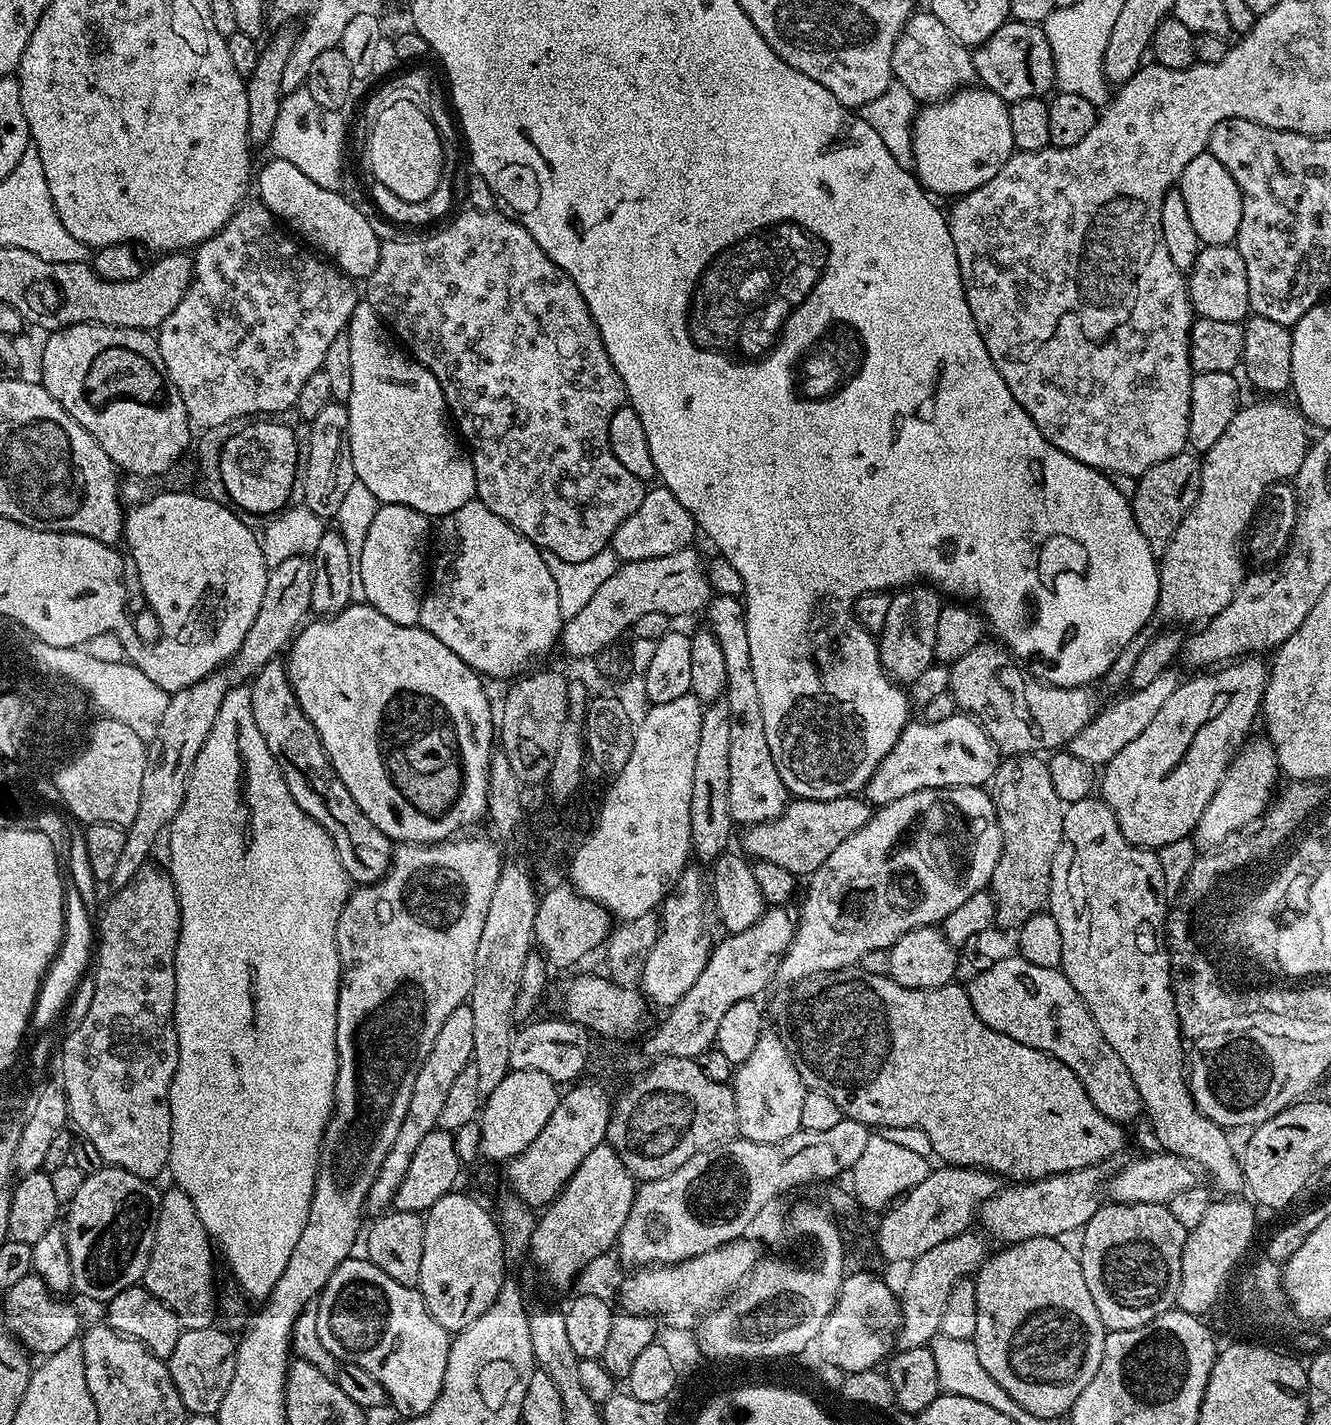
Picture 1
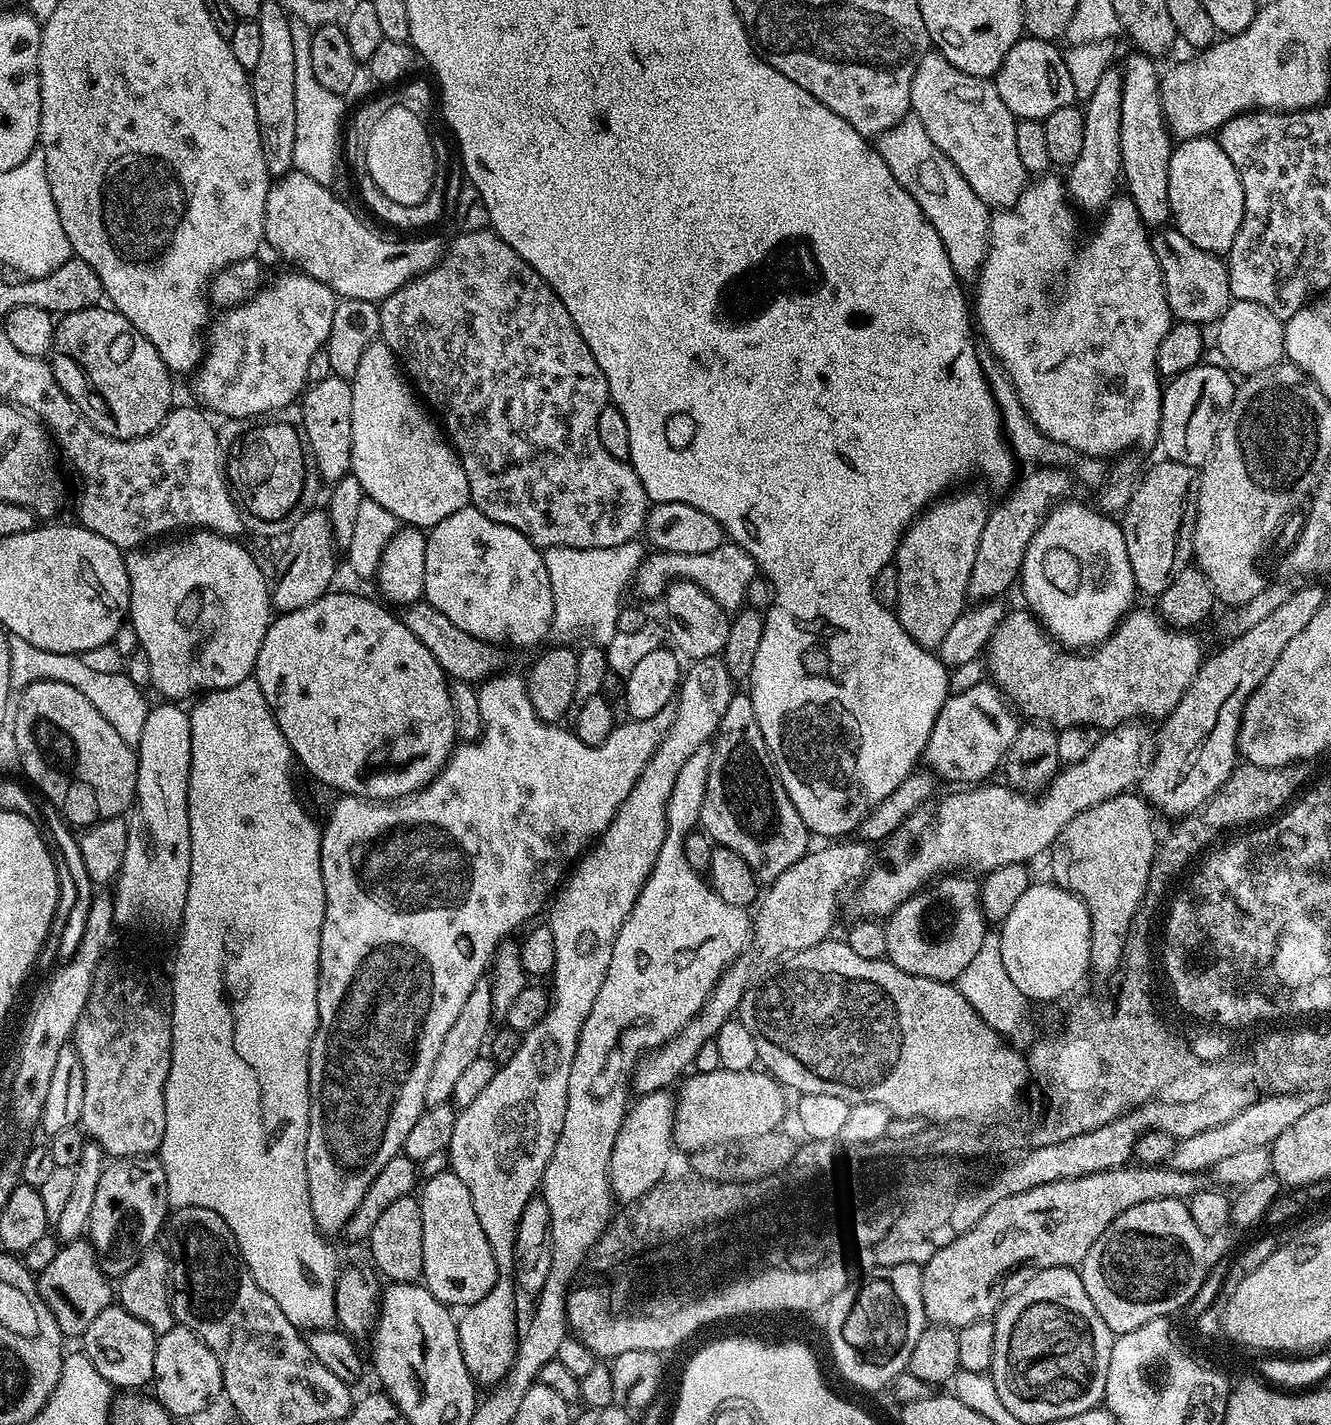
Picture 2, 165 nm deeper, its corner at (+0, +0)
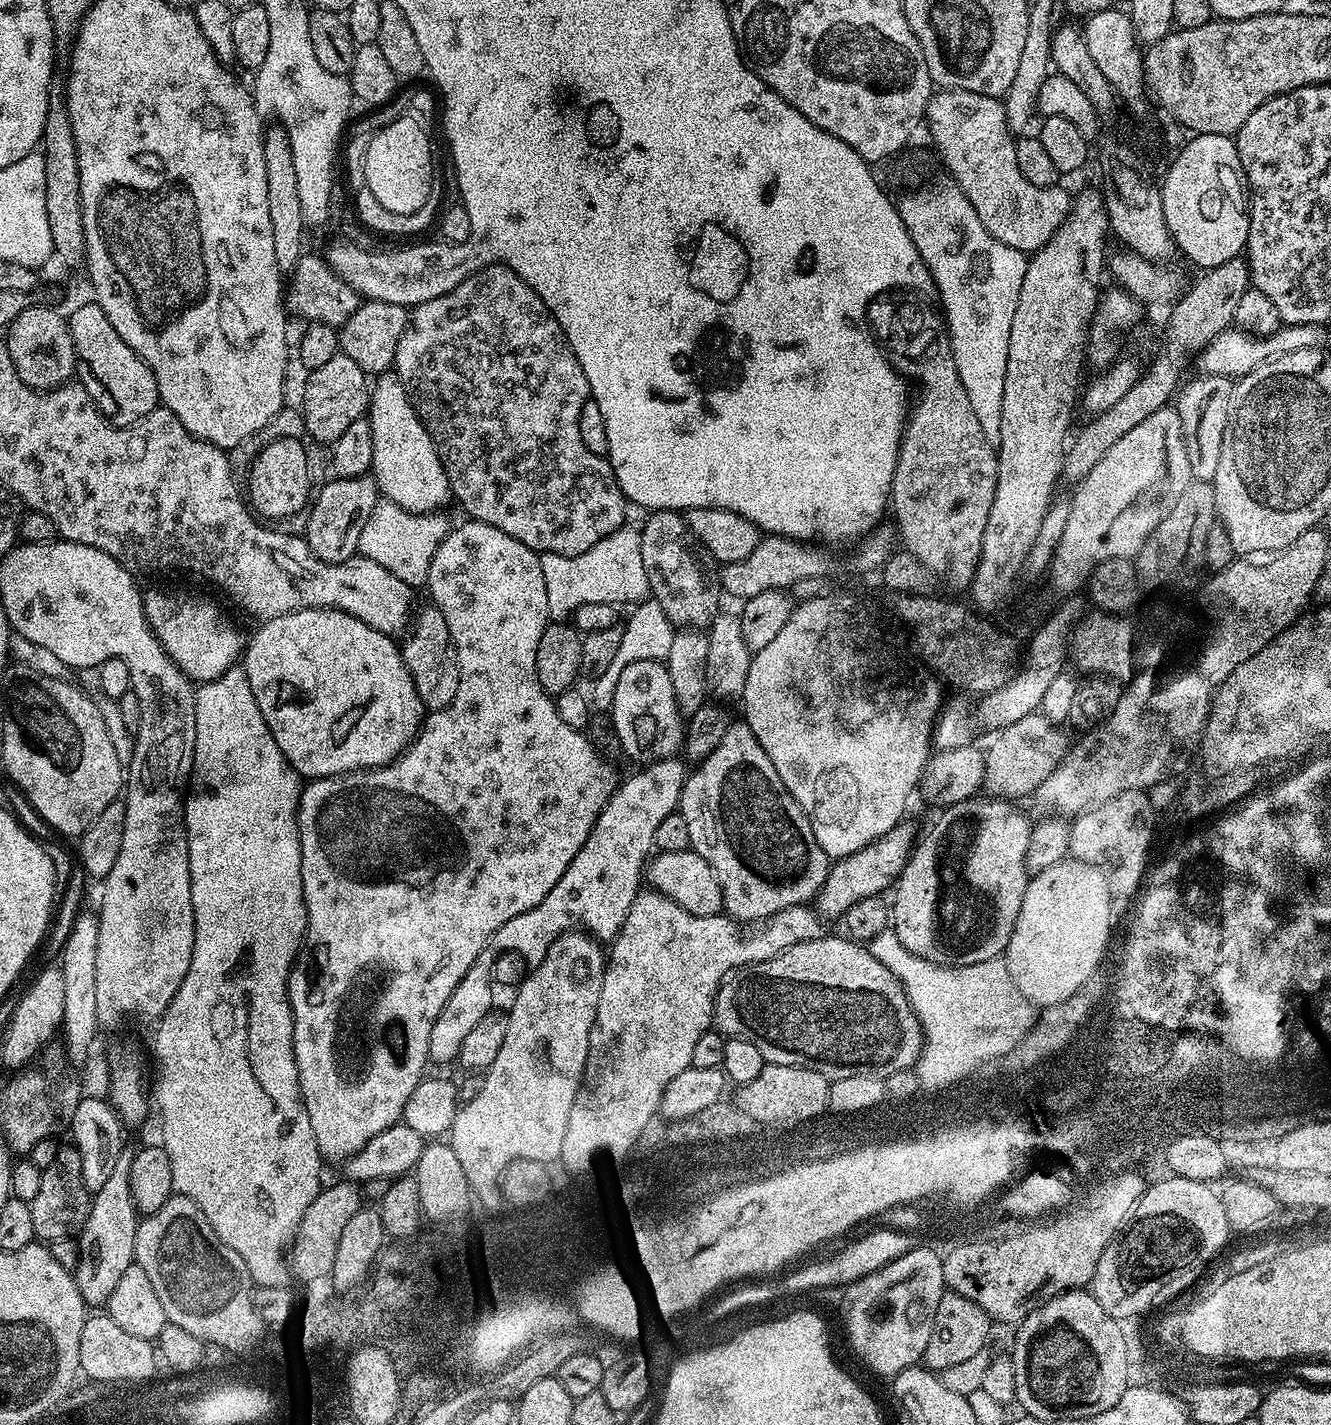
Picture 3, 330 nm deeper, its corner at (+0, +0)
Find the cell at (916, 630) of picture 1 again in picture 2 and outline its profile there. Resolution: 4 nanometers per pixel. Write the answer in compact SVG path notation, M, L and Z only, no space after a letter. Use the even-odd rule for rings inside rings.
M960 492L957 496L945 495L931 503L912 525L904 531L900 545L896 547L894 563L898 570L898 598L894 605L896 616L900 619L902 630L918 642L918 646L936 650L950 631L950 626L958 621L969 603L968 583L970 570L974 570L974 554L978 550L978 538L988 521L990 504L976 492Z

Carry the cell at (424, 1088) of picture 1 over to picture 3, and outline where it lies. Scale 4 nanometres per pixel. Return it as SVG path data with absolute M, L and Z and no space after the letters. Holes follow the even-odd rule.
M490 937L482 954L478 954L478 958L474 958L474 966L470 966L470 970L466 970L466 976L462 978L462 982L458 982L458 986L454 986L454 994L450 994L450 998L446 998L446 1006L442 1006L442 1014L438 1014L438 1018L434 1022L434 1030L430 1030L428 1059L433 1065L448 1064L451 1060L453 1063L460 1055L462 1041L466 1038L466 1034L470 1034L470 1029L477 1022L482 1022L482 1018L486 1018L488 1012L493 1011L492 967L498 954L507 951L508 947L500 944L500 940L493 940Z

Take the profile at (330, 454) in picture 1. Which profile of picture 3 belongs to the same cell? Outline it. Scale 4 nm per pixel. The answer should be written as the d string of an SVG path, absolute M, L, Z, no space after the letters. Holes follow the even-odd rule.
M342 351L334 354L322 366L307 373L308 381L304 384L304 404L302 411L305 430L318 443L330 446L341 434L358 422L367 413L370 399L370 377L348 355Z

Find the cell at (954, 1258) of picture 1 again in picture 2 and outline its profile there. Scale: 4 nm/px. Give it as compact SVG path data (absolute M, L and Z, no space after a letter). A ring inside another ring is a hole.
M1123 1166L1105 1172L1086 1174L1085 1177L1070 1177L1068 1180L1046 1182L1018 1194L1010 1194L994 1202L982 1214L972 1228L955 1238L948 1246L939 1249L922 1265L922 1306L925 1321L944 1324L948 1328L961 1329L970 1322L991 1317L998 1307L992 1297L992 1284L996 1284L1007 1272L1023 1264L1033 1264L1033 1269L1071 1268L1086 1258L1090 1246L1098 1242L1102 1233L1130 1206L1155 1200L1187 1201L1201 1191L1200 1176L1195 1172L1183 1173L1169 1166Z

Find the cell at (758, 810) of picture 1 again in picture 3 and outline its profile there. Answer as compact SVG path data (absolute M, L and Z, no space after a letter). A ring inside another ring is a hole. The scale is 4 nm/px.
M733 722L730 730L726 730L726 735L722 737L722 742L718 742L718 746L714 746L714 754L699 761L695 768L696 772L689 771L685 778L678 811L682 814L682 818L686 818L686 827L690 830L691 851L706 858L706 862L710 862L710 866L722 886L724 912L732 919L741 922L767 920L768 917L778 914L778 910L786 910L790 906L799 904L807 905L809 902L815 901L828 877L830 857L822 850L822 846L818 846L818 838L814 838L814 830L808 821L808 815L800 809L798 802L790 794L790 790L786 790L782 778L778 778L778 770L774 770L774 762L770 762L770 754L766 754L766 750L762 750L762 742L758 742L754 730L750 730L750 726L746 723Z

